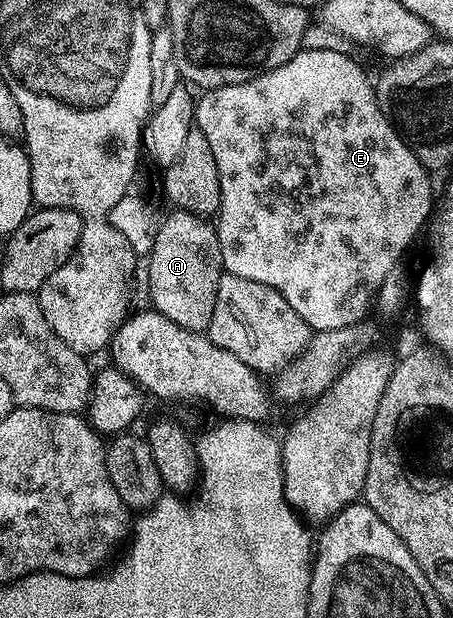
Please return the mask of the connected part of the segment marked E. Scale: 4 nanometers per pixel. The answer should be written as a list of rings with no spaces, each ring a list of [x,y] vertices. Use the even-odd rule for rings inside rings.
[[[301,49],[296,56],[292,56],[292,60],[280,64],[280,68],[265,70],[260,76],[256,76],[247,82],[228,84],[215,90],[199,93],[194,103],[193,125],[200,132],[204,132],[208,145],[212,147],[212,157],[216,159],[216,172],[220,172],[220,208],[216,215],[216,229],[218,231],[218,239],[220,240],[220,256],[222,257],[223,271],[228,274],[235,274],[236,276],[244,276],[244,280],[256,280],[256,284],[268,284],[268,288],[276,288],[276,292],[280,292],[280,296],[284,296],[284,300],[288,300],[288,304],[292,304],[292,312],[296,312],[296,316],[300,316],[300,320],[304,320],[304,324],[308,324],[311,331],[314,332],[327,330],[328,328],[348,328],[348,324],[361,322],[369,315],[366,313],[369,312],[370,305],[372,307],[375,305],[378,290],[381,288],[382,283],[384,283],[384,276],[396,270],[396,267],[399,265],[397,262],[401,260],[402,253],[413,244],[414,237],[422,230],[422,225],[429,218],[431,221],[432,211],[436,206],[436,198],[434,202],[434,186],[430,183],[430,178],[432,178],[431,171],[427,170],[424,164],[420,164],[420,160],[410,151],[406,141],[399,136],[398,131],[386,119],[386,114],[378,103],[378,91],[375,83],[372,81],[372,78],[366,75],[365,68],[356,59],[357,57],[345,54],[344,52],[312,52],[311,50]]]

